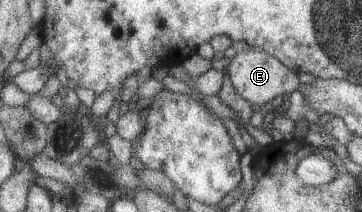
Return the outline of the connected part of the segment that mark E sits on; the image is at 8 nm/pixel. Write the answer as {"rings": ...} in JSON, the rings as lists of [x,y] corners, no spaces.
{"rings":[[[250,49],[237,53],[226,69],[235,91],[250,104],[266,105],[268,101],[278,103],[278,99],[286,93],[298,91],[300,79],[298,72],[292,71],[281,59],[268,55],[266,50]]]}

